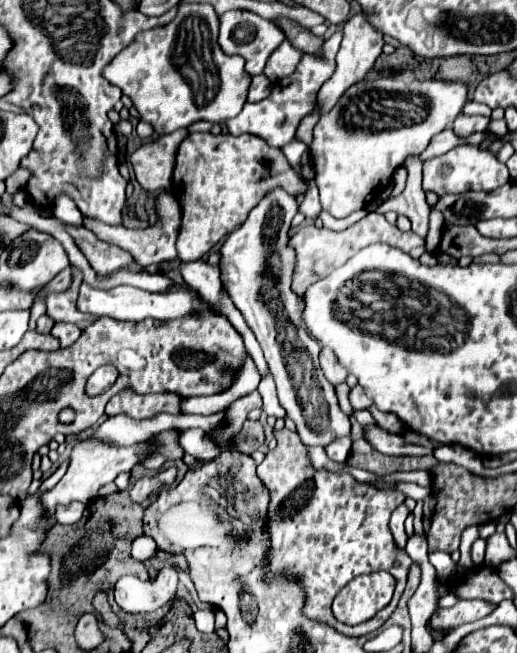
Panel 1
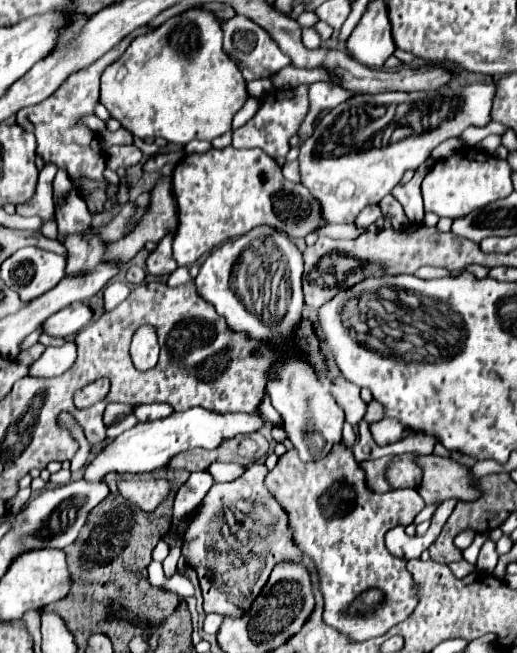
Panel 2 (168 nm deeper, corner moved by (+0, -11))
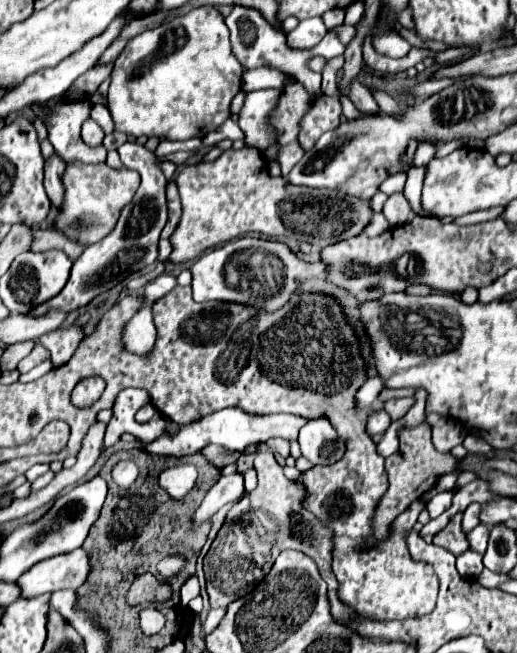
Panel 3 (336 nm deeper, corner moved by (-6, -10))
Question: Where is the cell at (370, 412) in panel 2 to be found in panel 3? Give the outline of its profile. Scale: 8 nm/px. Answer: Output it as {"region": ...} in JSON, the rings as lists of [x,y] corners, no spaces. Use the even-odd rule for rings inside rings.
{"region":[[[398,398],[398,400],[388,400],[384,404],[384,410],[390,414],[392,420],[400,420],[414,404],[414,398]]]}

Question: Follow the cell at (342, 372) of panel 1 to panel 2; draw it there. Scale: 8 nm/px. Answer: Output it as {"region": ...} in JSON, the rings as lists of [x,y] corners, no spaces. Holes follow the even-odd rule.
{"region":[[[338,375],[332,385],[330,385],[330,391],[334,393],[336,401],[342,405],[342,409],[346,411],[346,421],[356,425],[362,415],[366,413],[366,403],[360,399],[360,387],[350,383],[346,377]]]}

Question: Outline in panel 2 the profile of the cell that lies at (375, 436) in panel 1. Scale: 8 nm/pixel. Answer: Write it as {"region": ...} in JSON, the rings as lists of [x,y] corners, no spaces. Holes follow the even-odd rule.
{"region":[[[416,455],[414,463],[424,473],[420,497],[426,501],[426,505],[442,503],[446,499],[470,501],[478,497],[478,491],[472,487],[474,479],[468,475],[464,465],[436,455]]]}

